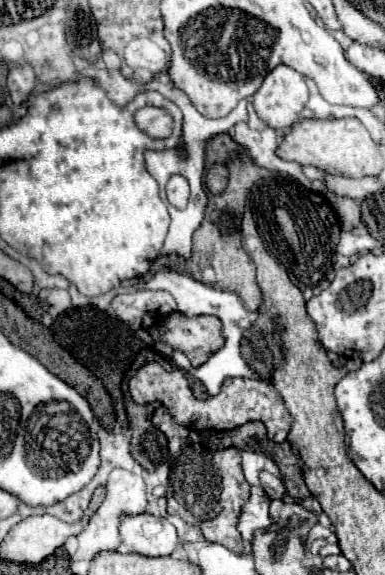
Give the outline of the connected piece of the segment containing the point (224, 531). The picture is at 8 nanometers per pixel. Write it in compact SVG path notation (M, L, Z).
M159 406L153 414L155 426L163 430L169 440L171 452L171 474L169 474L169 514L181 516L187 524L199 522L201 532L207 540L227 546L229 550L241 554L243 542L241 534L237 532L237 520L241 516L243 504L249 500L251 486L245 482L241 472L241 454L239 450L225 448L225 450L209 450L201 444L193 444L189 438L189 430L179 426L173 416L167 412L165 406Z

